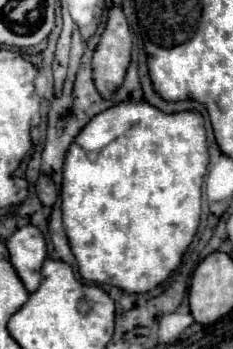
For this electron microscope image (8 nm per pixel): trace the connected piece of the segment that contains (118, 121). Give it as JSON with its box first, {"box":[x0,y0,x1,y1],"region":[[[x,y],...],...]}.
{"box":[62,102,208,294],"region":[[[122,102],[98,116],[94,116],[84,130],[78,134],[78,138],[72,142],[66,162],[64,162],[64,180],[62,180],[62,214],[64,214],[64,228],[66,236],[70,240],[70,248],[78,260],[80,276],[86,282],[96,284],[112,284],[128,294],[144,294],[154,290],[158,284],[162,284],[180,264],[186,248],[190,246],[198,224],[200,224],[200,194],[202,194],[202,180],[208,166],[208,150],[206,150],[206,130],[202,116],[198,112],[180,112],[180,114],[164,114],[150,106],[148,102],[134,104],[134,102]]]}

